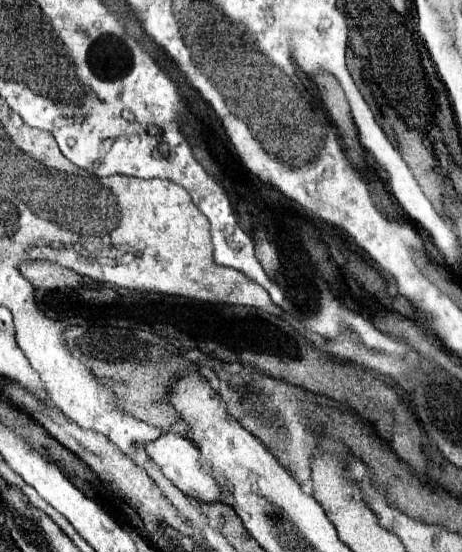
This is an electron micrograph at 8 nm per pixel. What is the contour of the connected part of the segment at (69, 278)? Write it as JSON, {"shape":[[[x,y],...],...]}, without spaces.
{"shape":[[[25,261],[21,273],[39,291],[55,291],[67,287],[81,287],[81,275],[51,261]]]}

